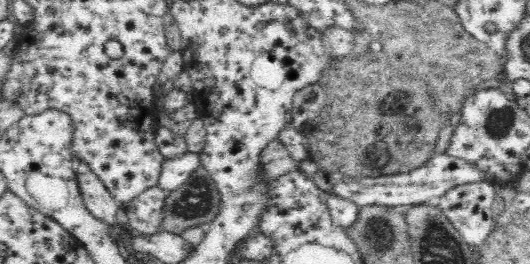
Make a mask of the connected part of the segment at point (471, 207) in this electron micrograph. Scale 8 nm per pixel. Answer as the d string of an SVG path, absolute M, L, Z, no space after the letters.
M489 180L483 182L471 182L454 187L443 197L438 198L438 208L447 216L455 230L469 247L479 247L488 239L493 238L493 202L495 199L495 188Z

